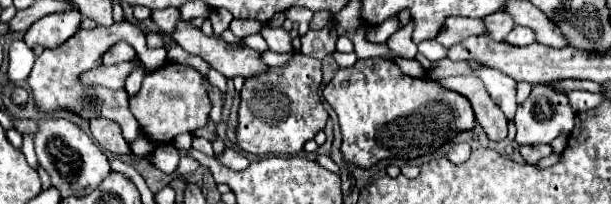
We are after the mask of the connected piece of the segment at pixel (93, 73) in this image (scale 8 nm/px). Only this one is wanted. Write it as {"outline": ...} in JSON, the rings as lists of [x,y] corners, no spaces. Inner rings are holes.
{"outline":[[[119,63],[113,67],[95,67],[91,71],[81,73],[79,81],[85,87],[107,87],[107,89],[123,89],[125,77],[129,75],[129,71],[133,69],[133,63]]]}

